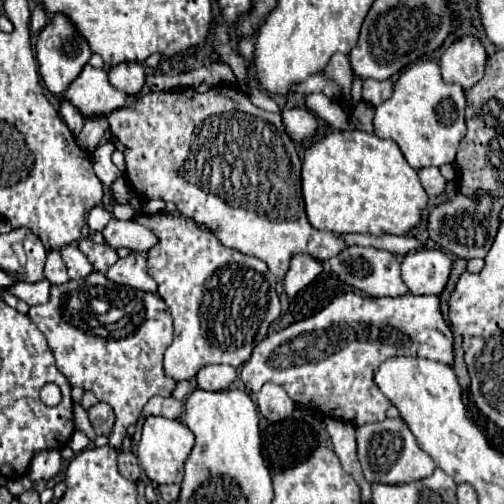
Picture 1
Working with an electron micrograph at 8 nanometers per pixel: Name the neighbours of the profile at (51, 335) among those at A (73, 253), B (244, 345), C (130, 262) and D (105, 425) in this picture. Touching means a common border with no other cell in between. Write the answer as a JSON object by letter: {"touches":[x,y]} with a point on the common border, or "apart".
{"A":{"touches":[83,278]},"B":{"touches":[172,339]},"C":{"touches":[126,285]},"D":{"touches":[113,413]}}

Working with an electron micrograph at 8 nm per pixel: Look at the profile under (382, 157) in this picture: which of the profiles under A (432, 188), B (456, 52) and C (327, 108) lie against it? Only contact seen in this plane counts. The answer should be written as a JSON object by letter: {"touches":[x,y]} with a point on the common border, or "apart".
{"A":{"touches":[421,184]},"B":"apart","C":{"touches":[342,129]}}

